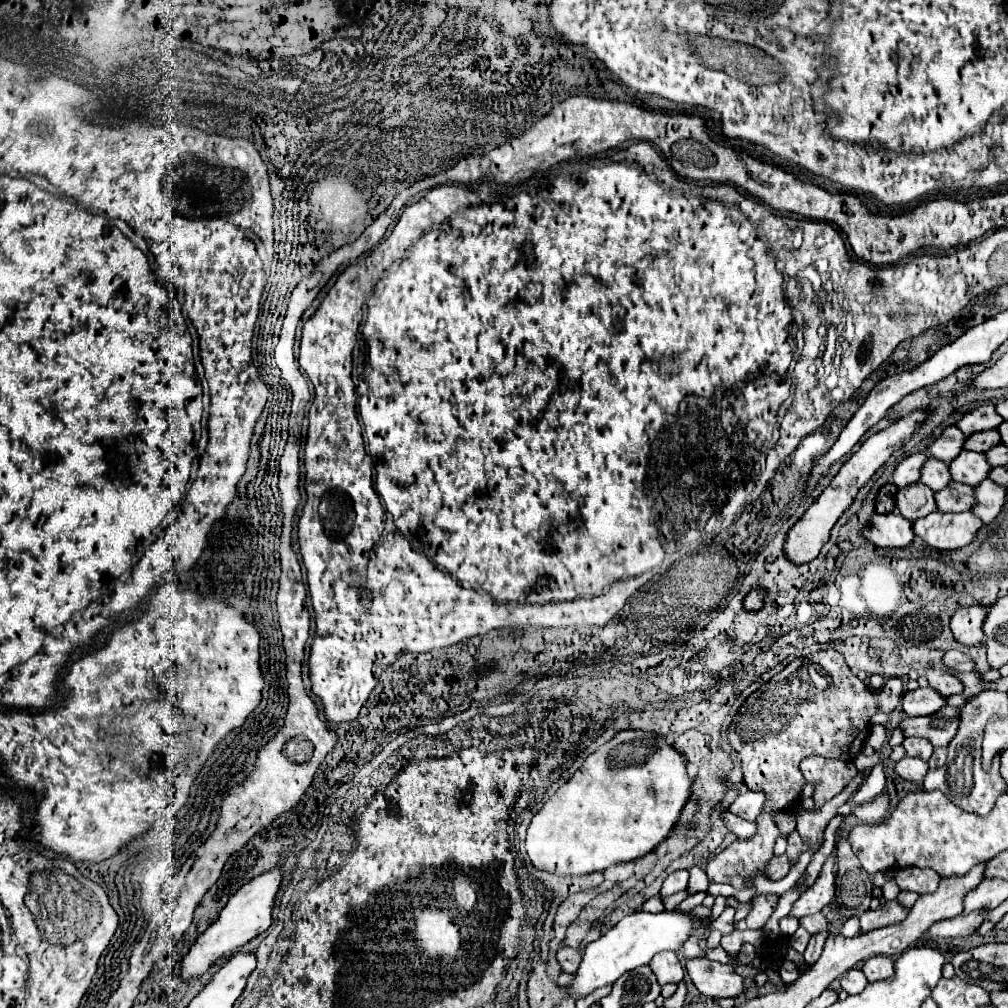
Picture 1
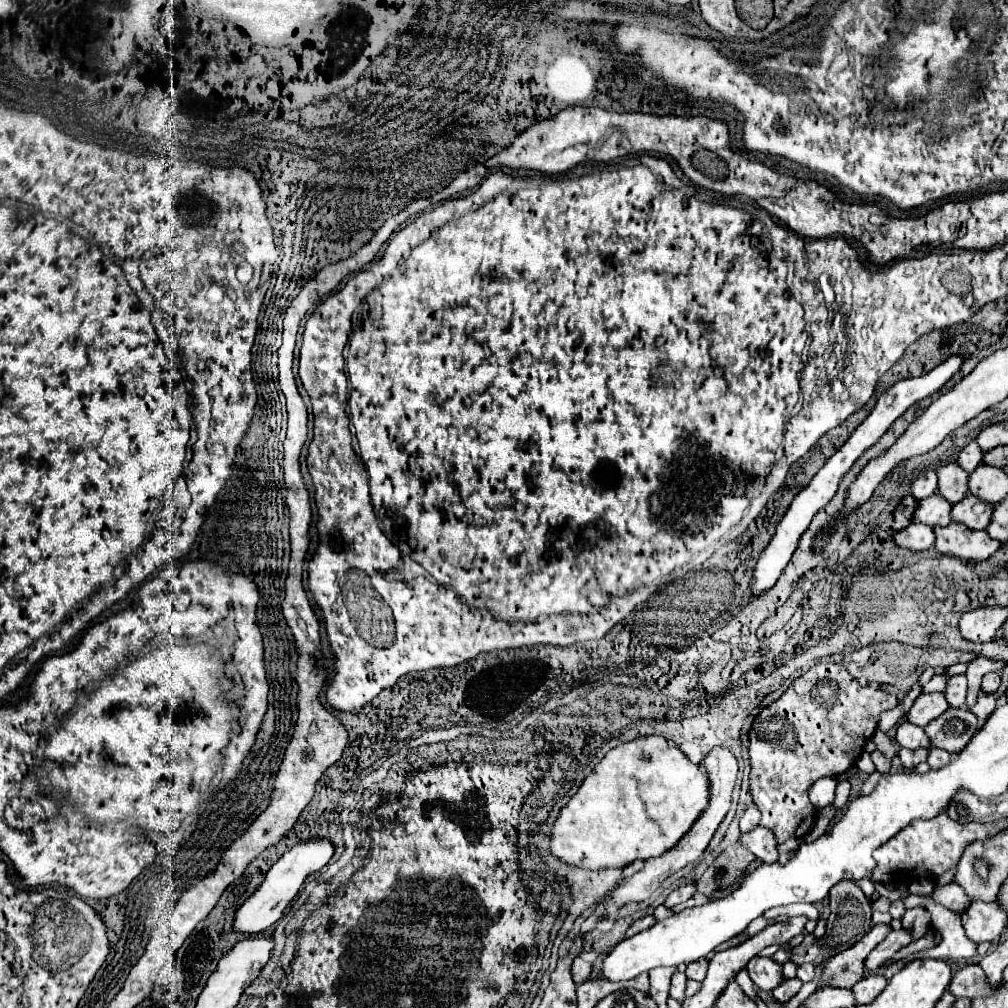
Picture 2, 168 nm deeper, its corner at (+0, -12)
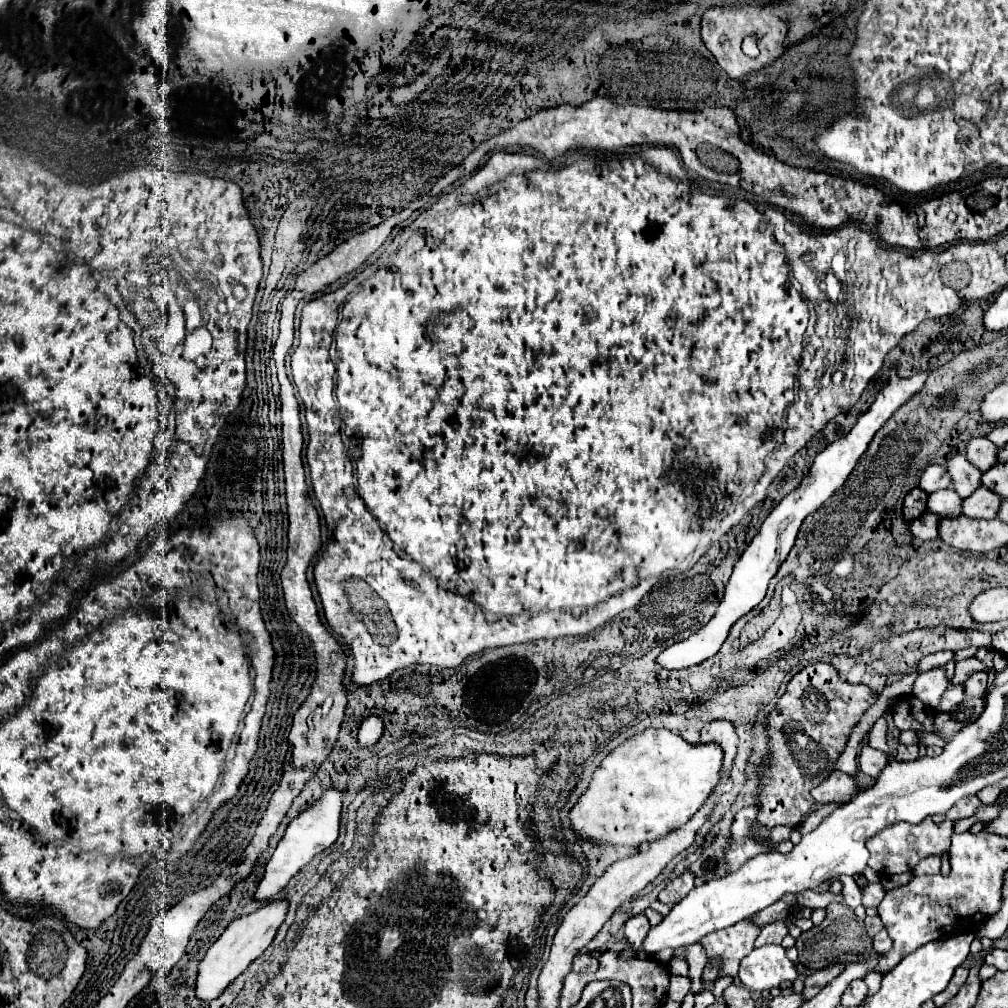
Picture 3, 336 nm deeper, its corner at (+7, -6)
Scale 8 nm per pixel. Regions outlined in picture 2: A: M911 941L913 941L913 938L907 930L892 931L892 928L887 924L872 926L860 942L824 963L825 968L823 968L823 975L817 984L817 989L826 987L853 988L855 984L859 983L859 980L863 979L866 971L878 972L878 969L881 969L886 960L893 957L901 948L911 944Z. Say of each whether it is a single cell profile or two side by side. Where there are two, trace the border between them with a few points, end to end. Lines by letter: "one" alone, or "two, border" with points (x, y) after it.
A: two, border (891, 930), (864, 960), (866, 970)

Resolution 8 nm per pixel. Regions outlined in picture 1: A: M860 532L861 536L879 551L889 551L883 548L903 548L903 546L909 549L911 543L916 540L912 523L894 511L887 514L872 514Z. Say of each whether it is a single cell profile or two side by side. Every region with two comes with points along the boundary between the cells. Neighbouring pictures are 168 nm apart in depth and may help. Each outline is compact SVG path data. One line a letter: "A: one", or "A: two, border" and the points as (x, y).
A: one

